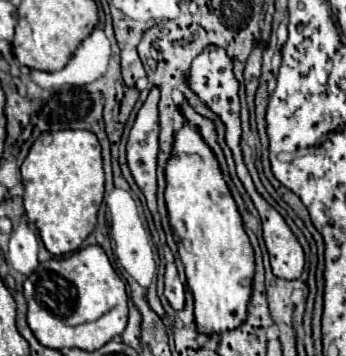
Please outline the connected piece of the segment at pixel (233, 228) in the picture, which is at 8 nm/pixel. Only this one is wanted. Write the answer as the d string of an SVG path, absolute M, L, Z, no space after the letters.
M185 123L173 141L173 151L165 167L165 203L169 211L169 223L173 229L173 237L179 247L179 257L185 265L187 283L195 297L195 321L199 331L203 333L221 333L227 329L239 327L247 319L247 303L251 299L251 283L253 283L253 247L243 229L241 215L233 201L233 195L223 179L219 161L215 153L209 149L199 129L191 123Z

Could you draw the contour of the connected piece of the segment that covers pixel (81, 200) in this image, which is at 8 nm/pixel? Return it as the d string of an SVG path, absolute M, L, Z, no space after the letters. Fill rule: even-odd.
M49 131L31 145L21 165L25 187L25 213L53 255L65 255L79 249L95 229L97 211L105 193L105 175L101 145L91 131Z

